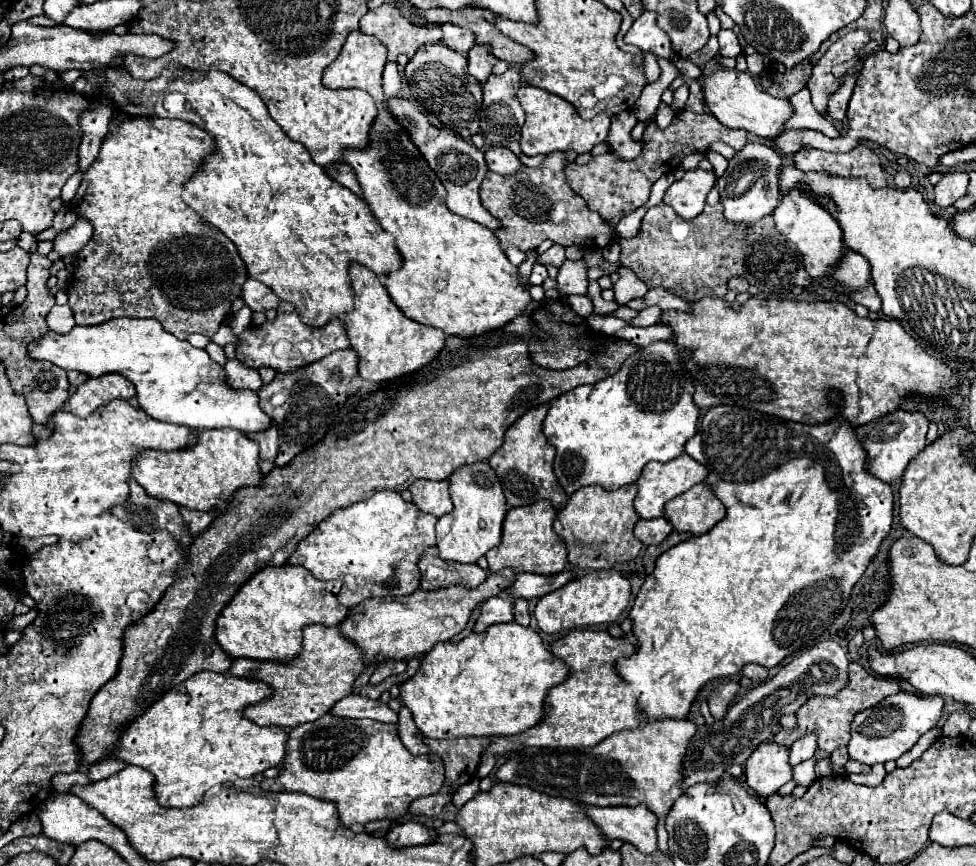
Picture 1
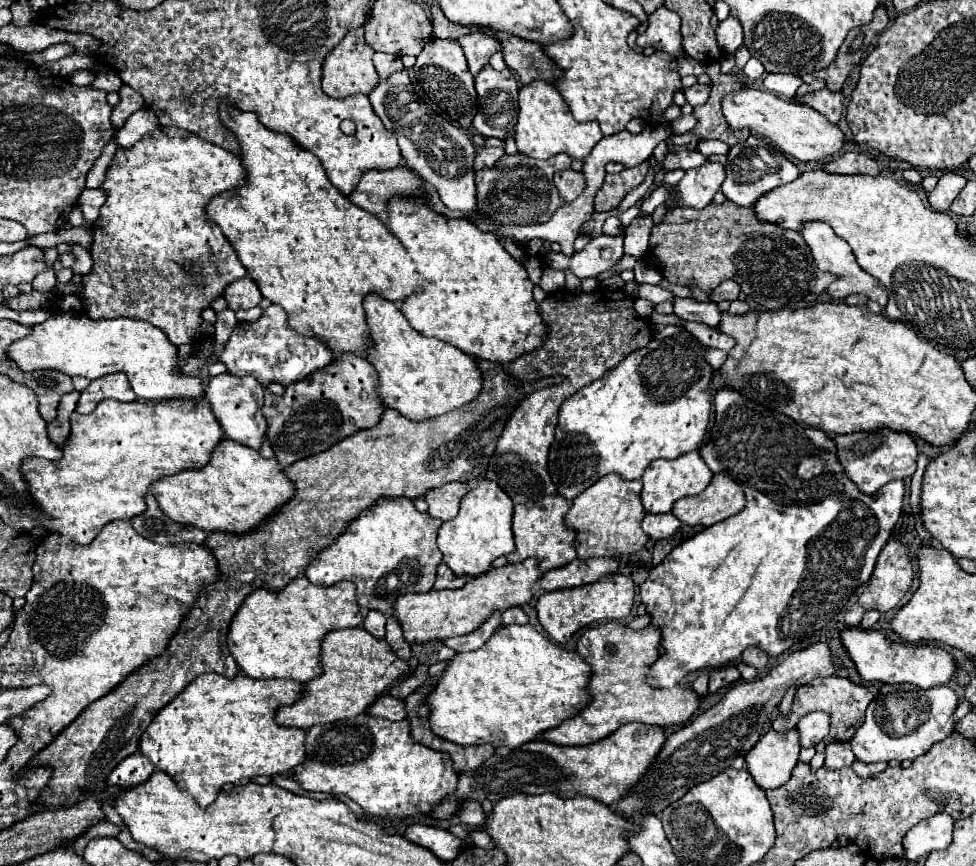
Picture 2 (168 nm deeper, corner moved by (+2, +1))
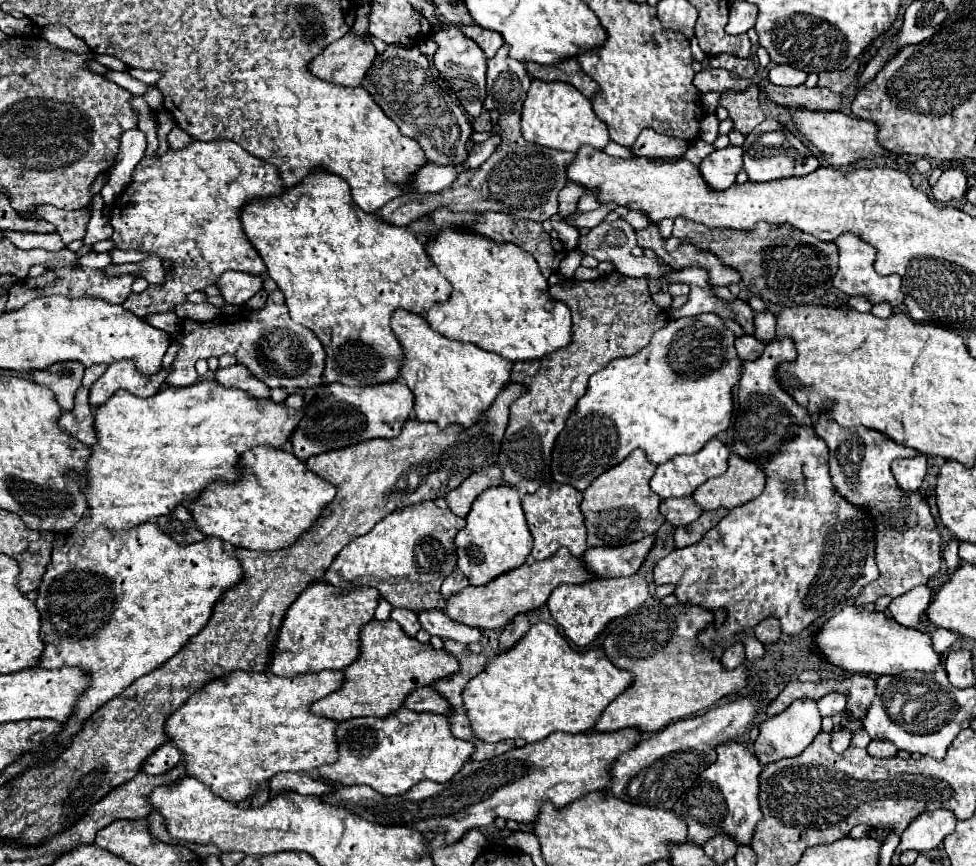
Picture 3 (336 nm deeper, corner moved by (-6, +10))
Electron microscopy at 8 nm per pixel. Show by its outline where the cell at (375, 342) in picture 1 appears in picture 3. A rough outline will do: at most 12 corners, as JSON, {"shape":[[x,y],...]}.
{"shape":[[393,314],[401,380],[439,430],[485,418],[513,362]]}

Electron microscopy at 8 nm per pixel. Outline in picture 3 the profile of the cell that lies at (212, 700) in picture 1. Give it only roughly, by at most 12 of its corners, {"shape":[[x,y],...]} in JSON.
{"shape":[[237,670],[169,720],[187,774],[229,802],[337,762],[311,704],[341,670]]}

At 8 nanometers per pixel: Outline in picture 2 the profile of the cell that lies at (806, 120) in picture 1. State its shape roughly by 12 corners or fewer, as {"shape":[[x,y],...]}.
{"shape":[[767,73],[763,87],[769,93],[791,99],[801,77]]}

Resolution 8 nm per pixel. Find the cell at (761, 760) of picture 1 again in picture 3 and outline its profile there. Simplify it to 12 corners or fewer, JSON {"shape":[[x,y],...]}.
{"shape":[[815,700],[767,718],[753,742],[759,762],[799,756],[819,734]]}

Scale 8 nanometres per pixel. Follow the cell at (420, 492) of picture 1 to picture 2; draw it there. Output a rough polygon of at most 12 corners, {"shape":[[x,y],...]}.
{"shape":[[447,483],[425,495],[429,513],[453,519],[467,483]]}

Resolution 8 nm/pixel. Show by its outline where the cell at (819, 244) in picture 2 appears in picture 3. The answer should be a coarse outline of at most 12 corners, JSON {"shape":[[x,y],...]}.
{"shape":[[841,234],[833,286],[871,304],[903,304],[899,274],[879,276],[877,250]]}

